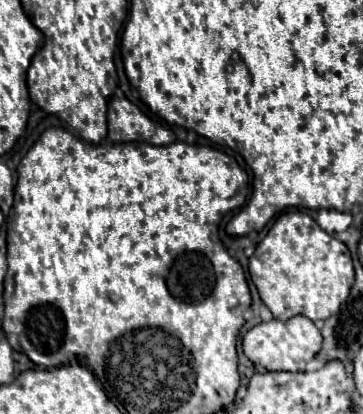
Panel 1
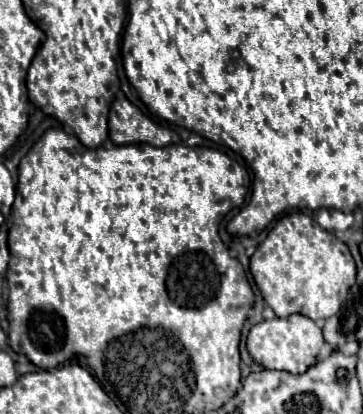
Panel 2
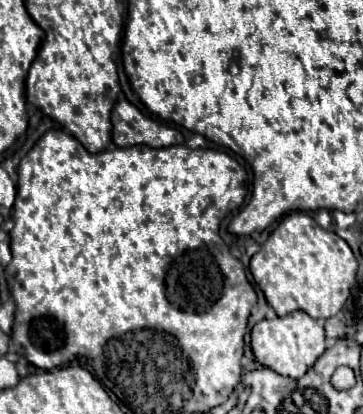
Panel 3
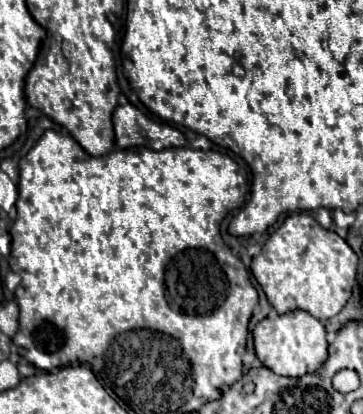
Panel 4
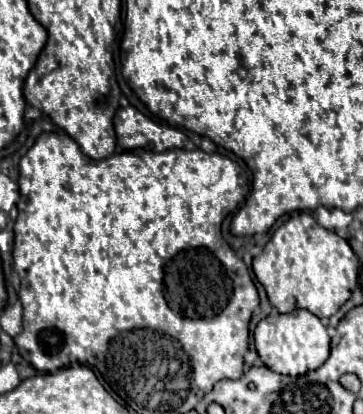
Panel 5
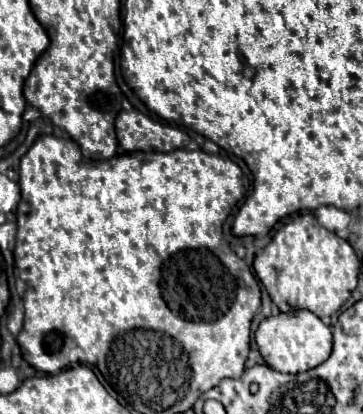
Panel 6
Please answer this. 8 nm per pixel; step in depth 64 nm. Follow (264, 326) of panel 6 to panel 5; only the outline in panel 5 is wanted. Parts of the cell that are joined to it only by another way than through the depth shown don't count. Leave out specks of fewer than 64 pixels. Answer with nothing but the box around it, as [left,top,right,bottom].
[254,310,330,376]

